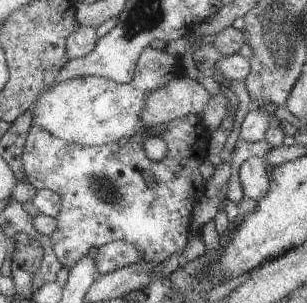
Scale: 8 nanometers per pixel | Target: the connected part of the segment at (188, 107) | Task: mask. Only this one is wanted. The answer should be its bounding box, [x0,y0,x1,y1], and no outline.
[141,75,211,127]

